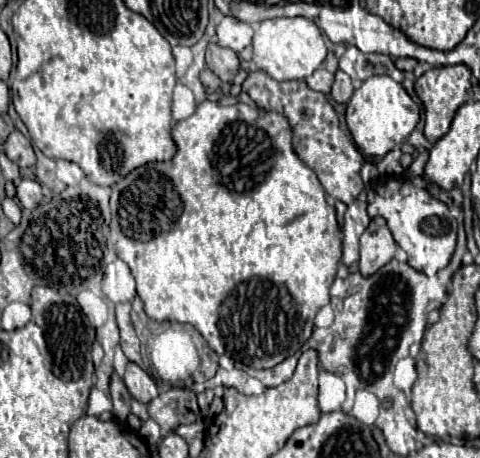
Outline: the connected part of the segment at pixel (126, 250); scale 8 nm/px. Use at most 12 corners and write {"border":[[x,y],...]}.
{"border":[[205,100],[117,184],[95,366],[133,298],[273,368],[341,262],[283,114]]}

